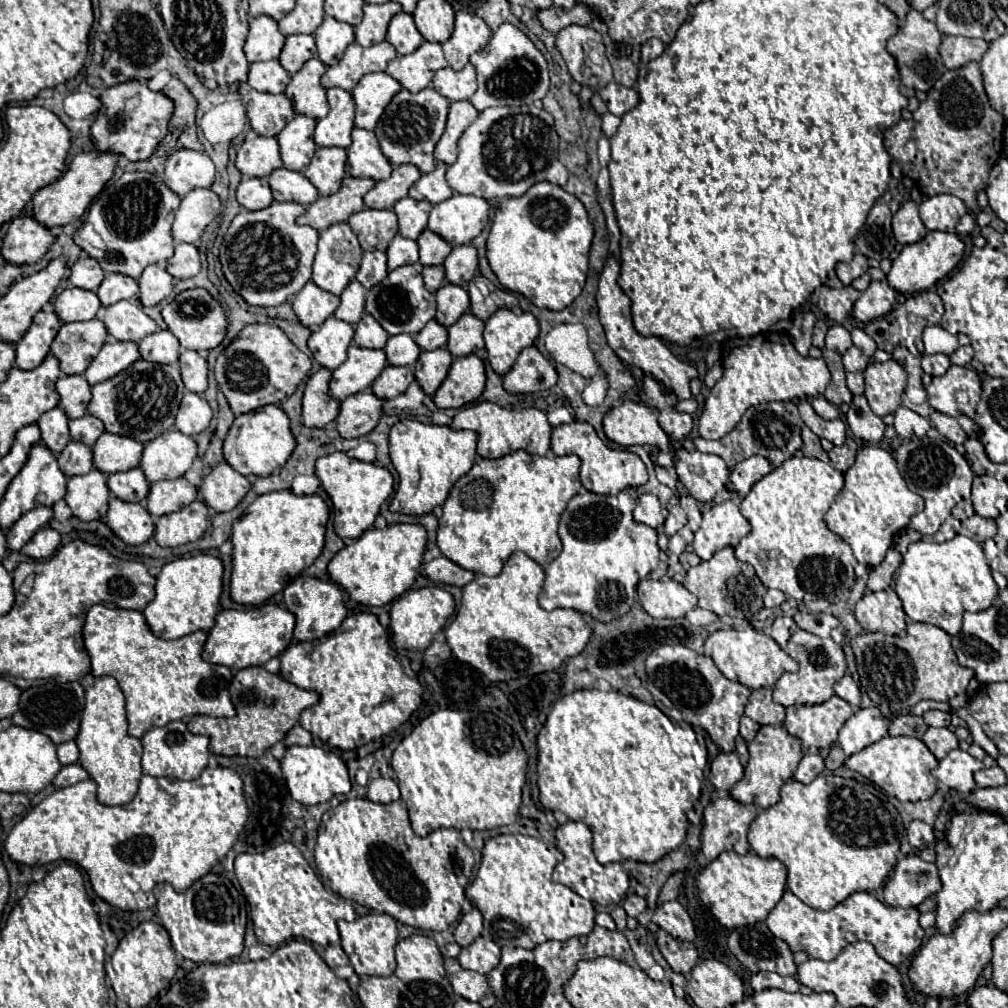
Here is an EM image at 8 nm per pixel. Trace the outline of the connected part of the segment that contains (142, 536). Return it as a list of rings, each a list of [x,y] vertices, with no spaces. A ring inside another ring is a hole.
[[[109,499],[109,513],[105,523],[127,543],[141,545],[155,533],[153,517],[139,503],[127,503],[123,499]]]

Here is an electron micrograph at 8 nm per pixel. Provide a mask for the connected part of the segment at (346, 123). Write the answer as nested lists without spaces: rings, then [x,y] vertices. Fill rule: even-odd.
[[[327,89],[329,113],[317,121],[315,143],[319,147],[343,147],[351,145],[351,131],[355,127],[355,101],[345,89]]]

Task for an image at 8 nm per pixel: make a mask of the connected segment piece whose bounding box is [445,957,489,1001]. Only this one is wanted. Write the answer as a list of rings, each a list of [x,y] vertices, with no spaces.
[[[447,957],[445,959],[445,971],[447,971],[447,977],[449,977],[451,985],[453,985],[455,995],[465,997],[467,1001],[479,1001],[483,995],[488,994],[489,985],[487,977],[481,975],[481,973],[463,969],[457,959]]]

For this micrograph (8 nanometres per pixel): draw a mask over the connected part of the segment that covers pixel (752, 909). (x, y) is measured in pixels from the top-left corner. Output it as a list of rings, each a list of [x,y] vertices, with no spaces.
[[[733,851],[721,853],[695,879],[699,899],[713,913],[713,917],[727,929],[765,921],[771,909],[785,893],[787,867],[779,859],[761,859],[757,853],[737,855]]]

